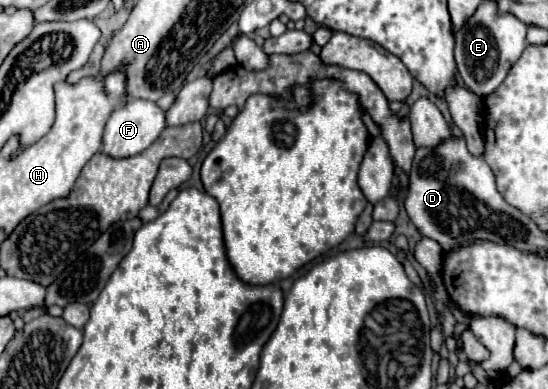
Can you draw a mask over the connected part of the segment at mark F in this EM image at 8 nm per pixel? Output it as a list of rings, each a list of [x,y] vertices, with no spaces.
[[[128,100],[124,106],[116,108],[112,116],[106,122],[104,128],[104,140],[102,140],[102,152],[110,154],[112,158],[128,158],[144,152],[166,128],[166,114],[164,110],[150,100]]]

